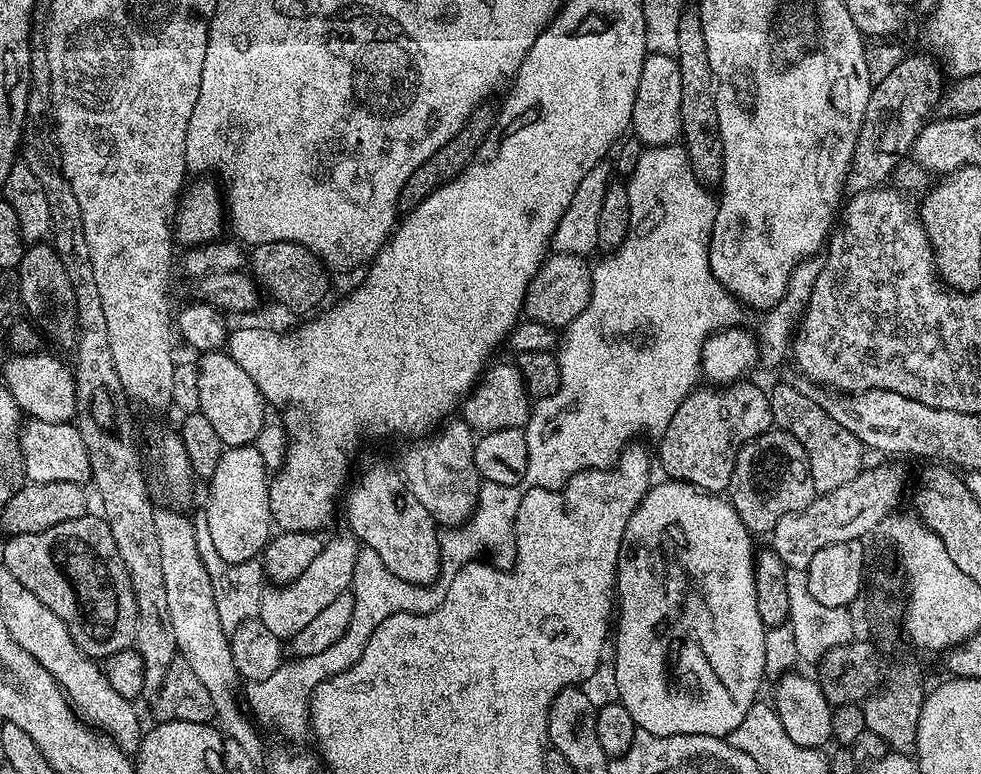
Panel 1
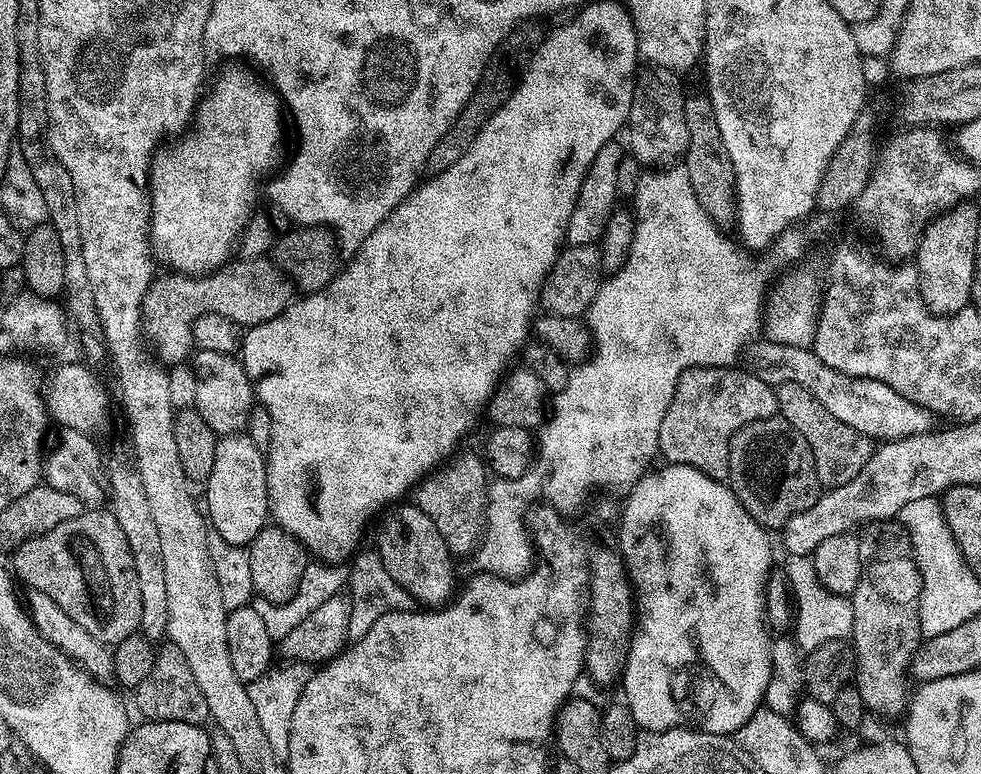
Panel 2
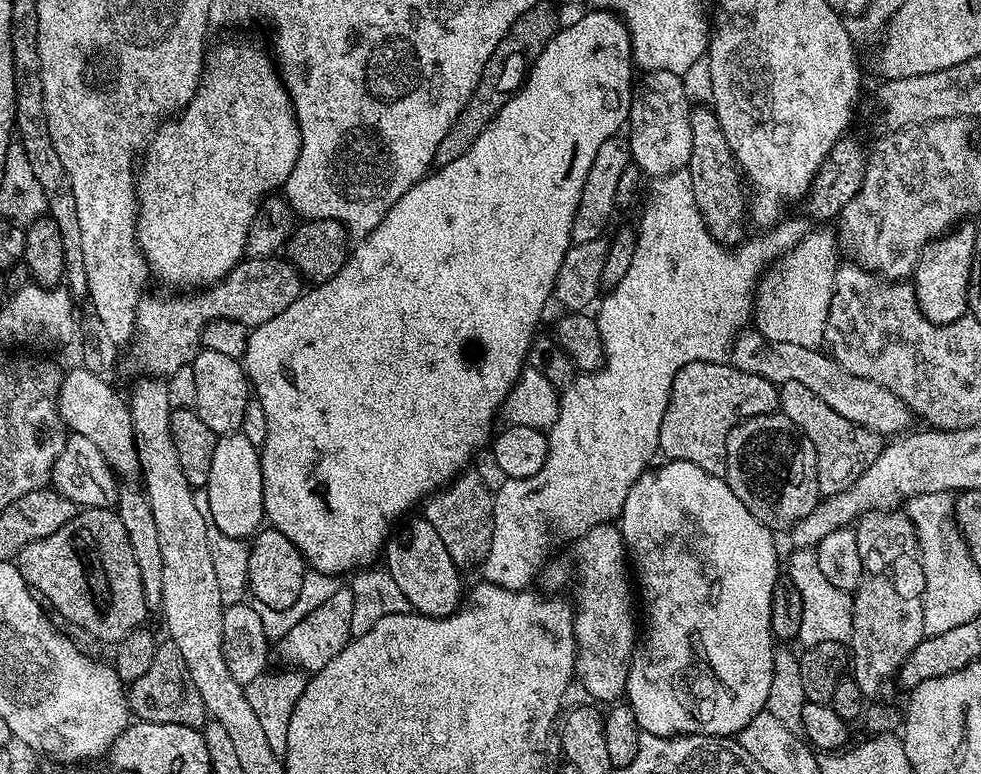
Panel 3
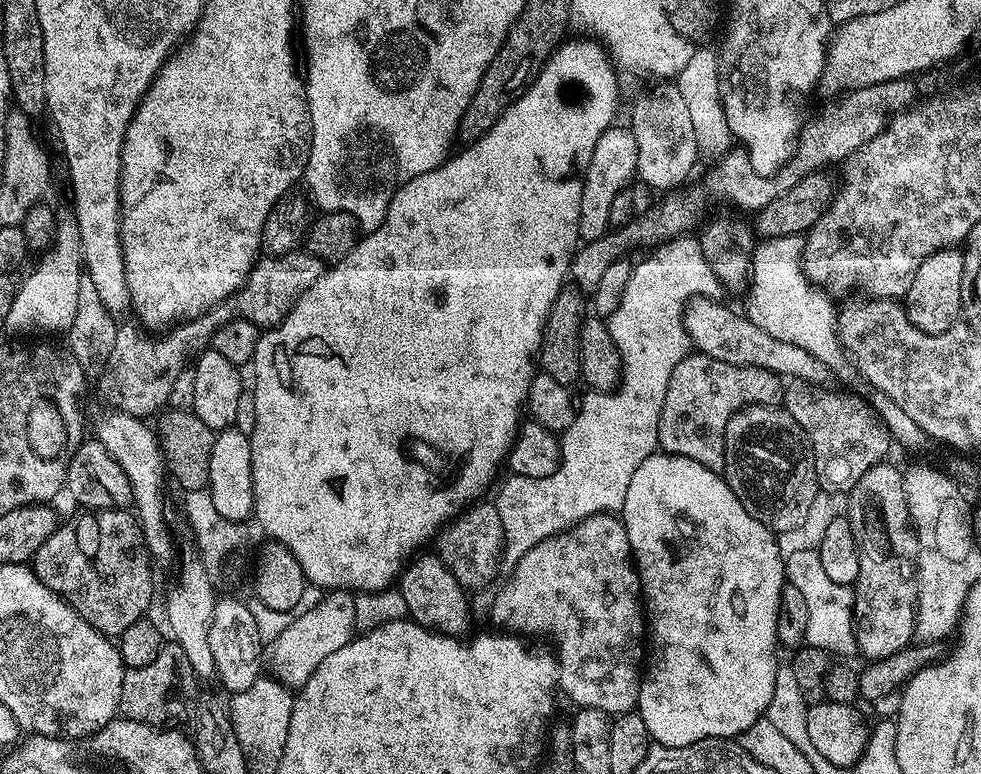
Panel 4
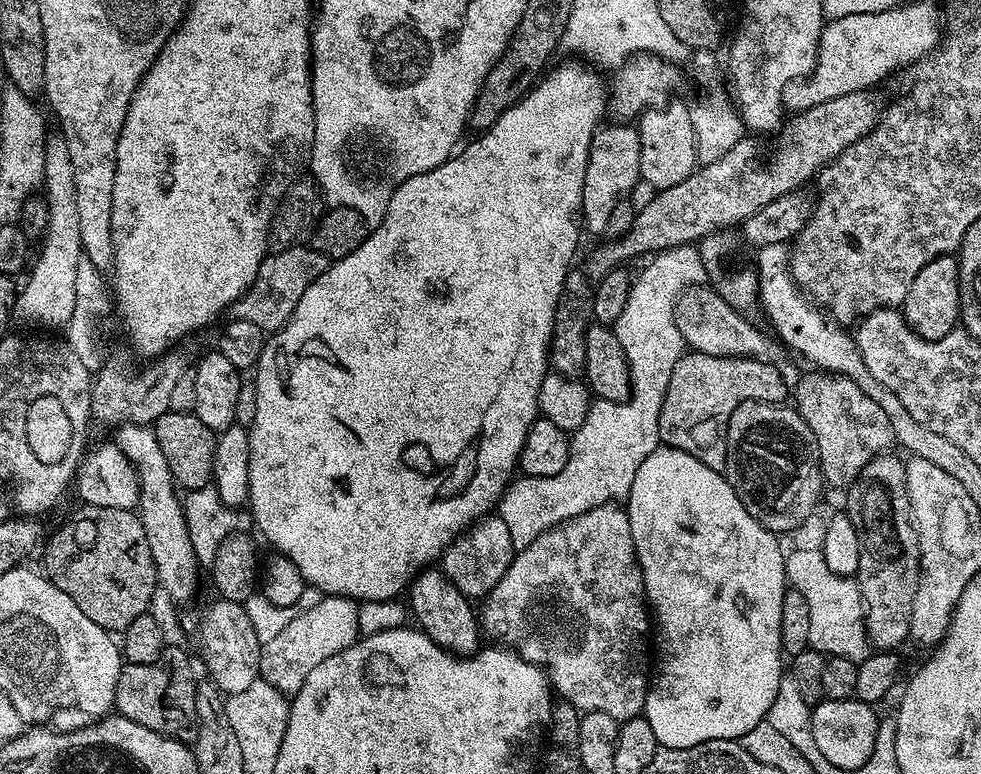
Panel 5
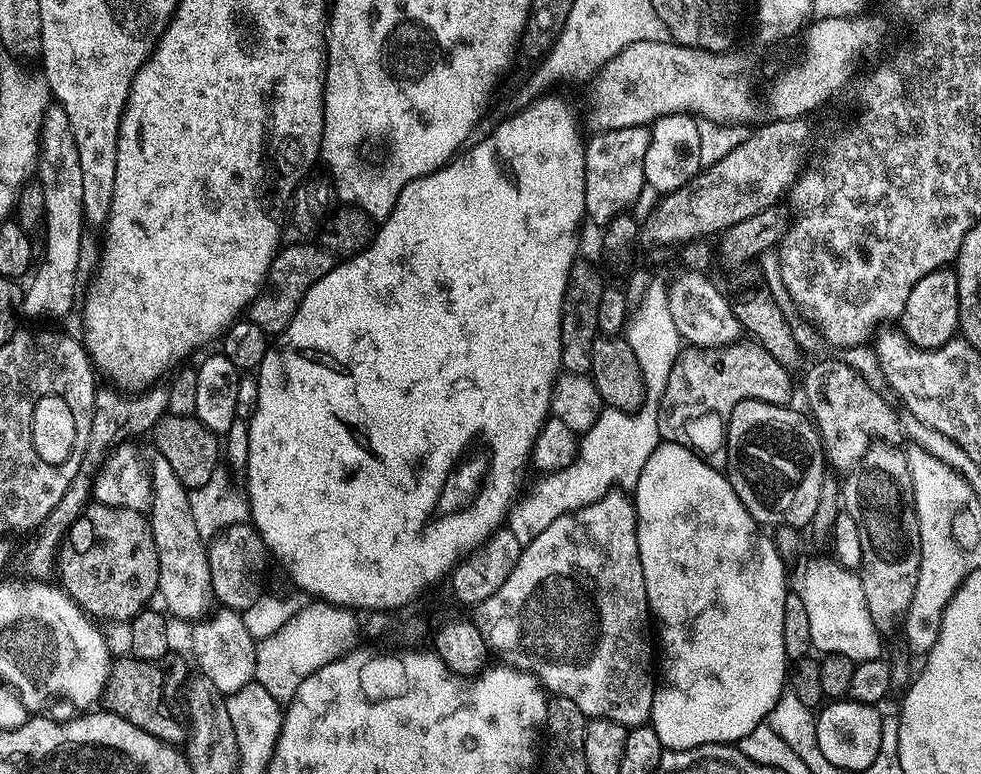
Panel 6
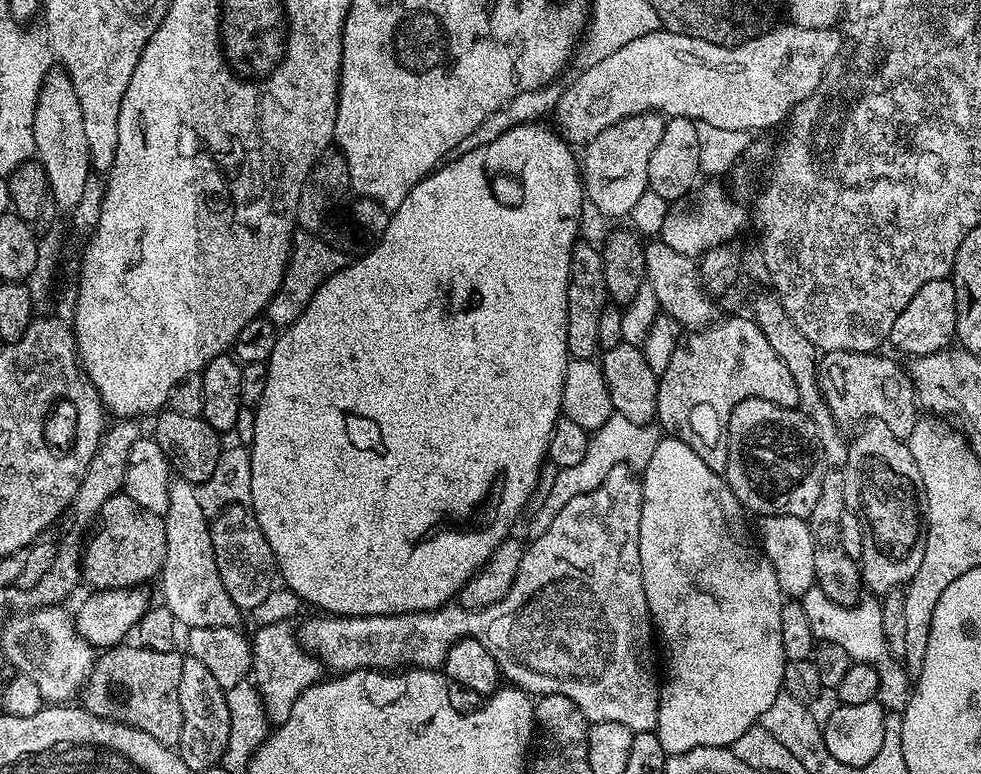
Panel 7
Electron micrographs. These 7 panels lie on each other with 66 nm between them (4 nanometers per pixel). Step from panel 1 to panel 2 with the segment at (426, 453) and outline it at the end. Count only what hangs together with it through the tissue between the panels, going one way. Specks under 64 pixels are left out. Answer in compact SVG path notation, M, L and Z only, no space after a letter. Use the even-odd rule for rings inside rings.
M457 451L435 470L428 472L414 489L414 502L438 526L438 534L453 554L471 553L482 539L486 527L486 509L490 472L481 453Z

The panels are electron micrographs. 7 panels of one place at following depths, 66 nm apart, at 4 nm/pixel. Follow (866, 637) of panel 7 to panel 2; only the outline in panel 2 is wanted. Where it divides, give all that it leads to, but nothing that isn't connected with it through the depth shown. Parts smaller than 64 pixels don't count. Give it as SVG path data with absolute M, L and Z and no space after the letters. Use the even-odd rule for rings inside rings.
M788 556L783 570L788 576L794 605L794 639L801 653L813 652L822 642L848 640L854 626L852 601L846 596L827 592L818 582L811 556Z

